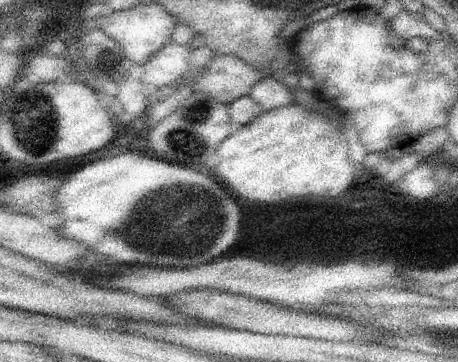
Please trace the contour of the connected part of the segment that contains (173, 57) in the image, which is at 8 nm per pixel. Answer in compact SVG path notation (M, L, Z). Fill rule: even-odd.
M169 42L167 46L163 46L157 52L157 56L151 58L151 62L147 62L143 66L143 74L145 74L143 82L151 84L155 88L161 88L161 86L175 82L177 78L187 74L193 50L195 48L191 46L191 42L189 44Z

